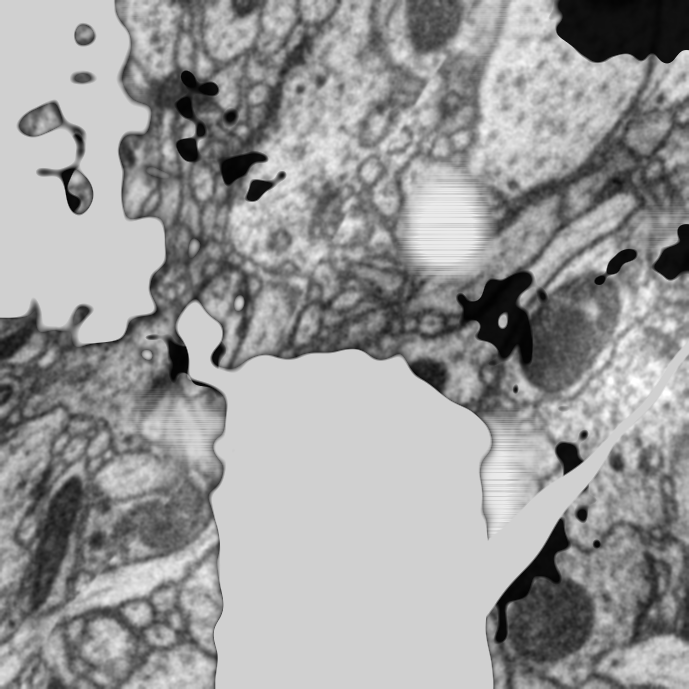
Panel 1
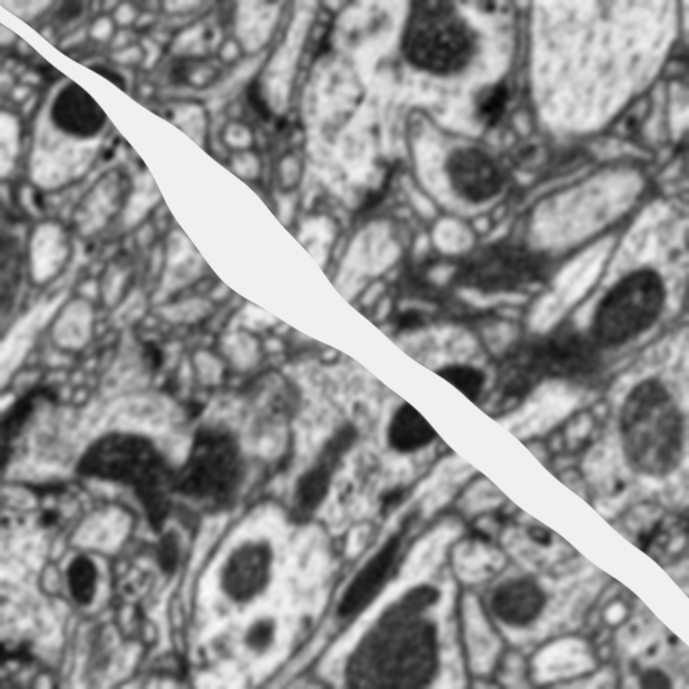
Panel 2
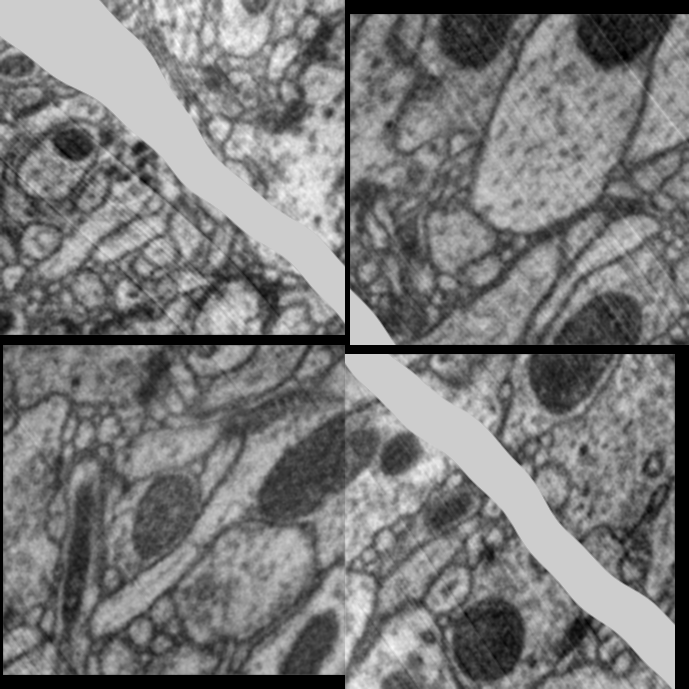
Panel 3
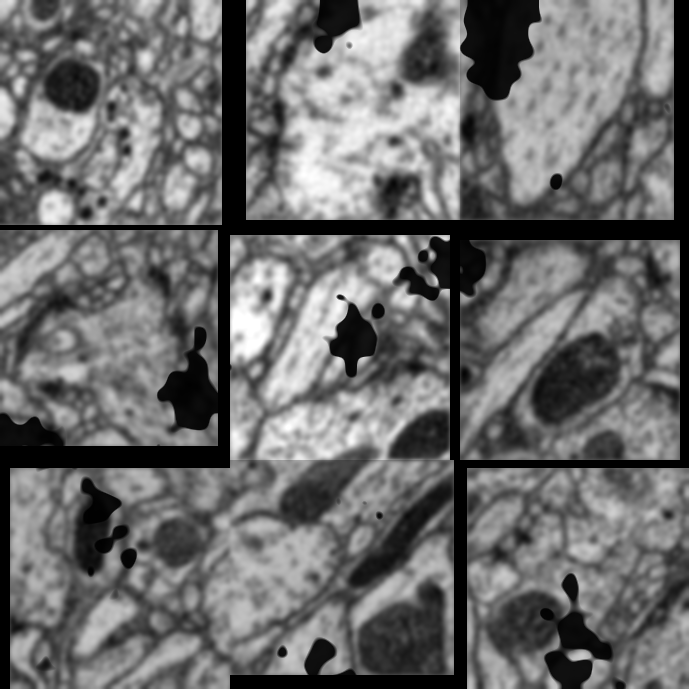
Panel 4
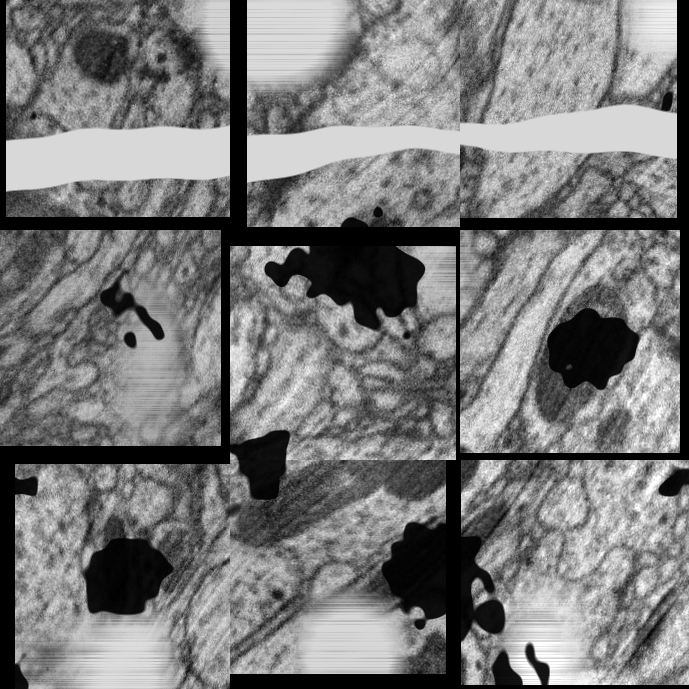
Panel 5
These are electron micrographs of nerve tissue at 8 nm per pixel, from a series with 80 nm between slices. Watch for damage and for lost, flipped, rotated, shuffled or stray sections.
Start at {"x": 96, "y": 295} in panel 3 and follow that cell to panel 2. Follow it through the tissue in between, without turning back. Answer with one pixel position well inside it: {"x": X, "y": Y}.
{"x": 73, "y": 329}

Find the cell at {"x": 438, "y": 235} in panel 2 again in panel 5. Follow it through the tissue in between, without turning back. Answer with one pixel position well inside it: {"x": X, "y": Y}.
{"x": 446, "y": 337}

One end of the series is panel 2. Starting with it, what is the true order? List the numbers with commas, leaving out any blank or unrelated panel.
2, 4, 5, 1, 3

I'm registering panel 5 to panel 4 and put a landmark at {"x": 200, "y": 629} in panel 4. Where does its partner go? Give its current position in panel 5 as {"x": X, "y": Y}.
{"x": 185, "y": 657}

